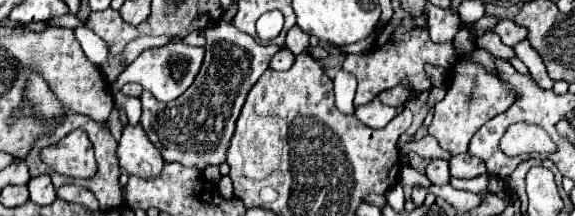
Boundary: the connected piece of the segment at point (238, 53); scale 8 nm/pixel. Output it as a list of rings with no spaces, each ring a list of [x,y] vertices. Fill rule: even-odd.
[[[218,20],[212,28],[204,30],[208,40],[206,56],[194,84],[176,100],[164,104],[142,92],[142,128],[150,142],[160,150],[164,162],[178,162],[188,168],[204,172],[208,166],[226,162],[228,144],[236,128],[236,120],[244,100],[262,72],[268,68],[270,58],[280,50],[272,44],[258,44],[252,36],[236,30],[232,24]]]

